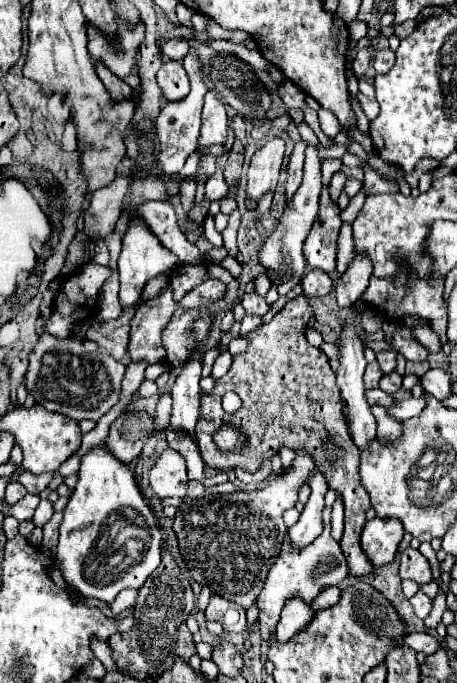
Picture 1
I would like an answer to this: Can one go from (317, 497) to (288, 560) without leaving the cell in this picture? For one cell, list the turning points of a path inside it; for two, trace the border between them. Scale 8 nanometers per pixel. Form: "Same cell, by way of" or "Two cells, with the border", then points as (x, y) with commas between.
Two cells, with the border (288, 538), (293, 547), (297, 549), (305, 548), (309, 546), (309, 543), (313, 542), (313, 539), (319, 538), (323, 532), (323, 509), (325, 507)

